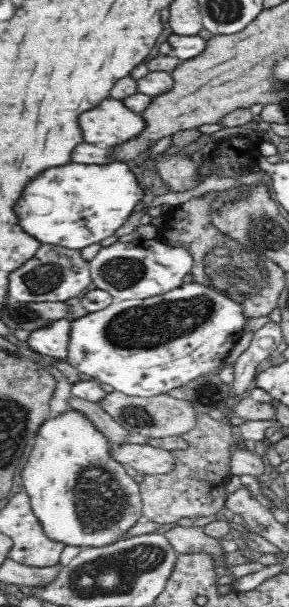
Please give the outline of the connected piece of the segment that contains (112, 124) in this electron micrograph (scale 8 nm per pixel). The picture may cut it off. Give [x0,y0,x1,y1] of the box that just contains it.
[79,98,145,147]

